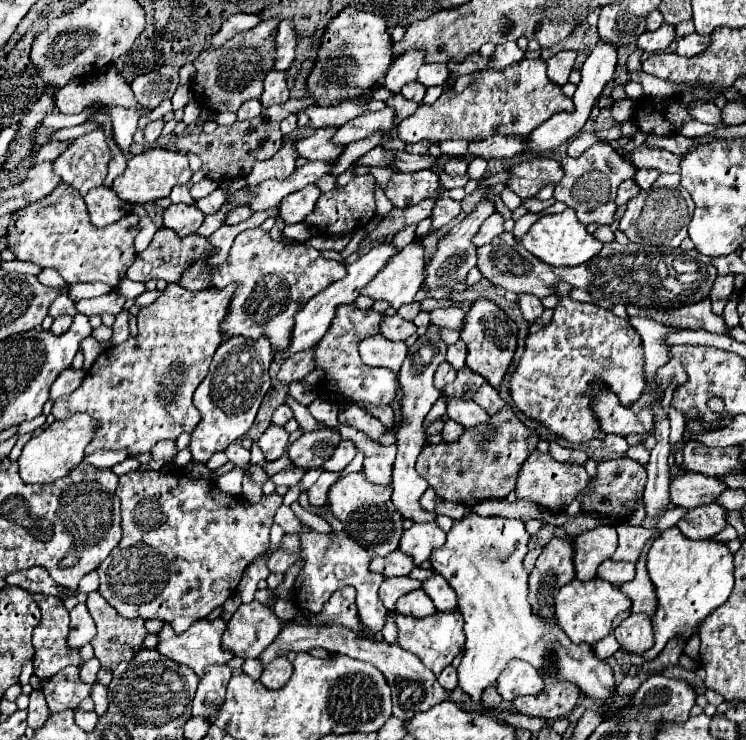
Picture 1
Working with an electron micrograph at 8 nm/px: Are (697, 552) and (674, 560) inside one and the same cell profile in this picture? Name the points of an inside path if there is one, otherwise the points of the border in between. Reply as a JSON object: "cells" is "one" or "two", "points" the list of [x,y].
{"cells":"one","points":[[688,561]]}

